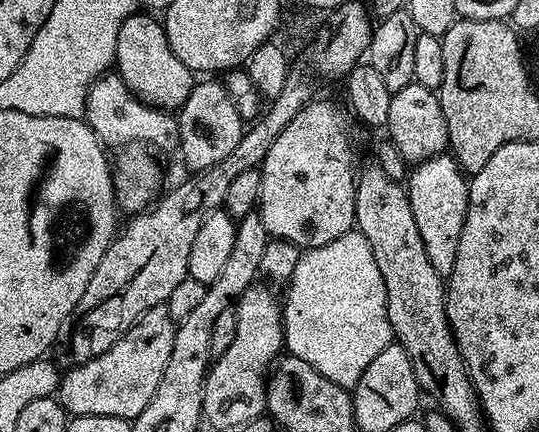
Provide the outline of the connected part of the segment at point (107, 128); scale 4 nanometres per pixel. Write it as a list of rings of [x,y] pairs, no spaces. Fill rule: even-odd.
[[[115,72],[104,74],[99,79],[97,88],[92,88],[87,94],[85,121],[107,148],[112,148],[111,146],[143,147],[159,151],[175,150],[180,145],[178,117],[174,113],[137,97]],[[151,146],[156,146],[156,148]]]

